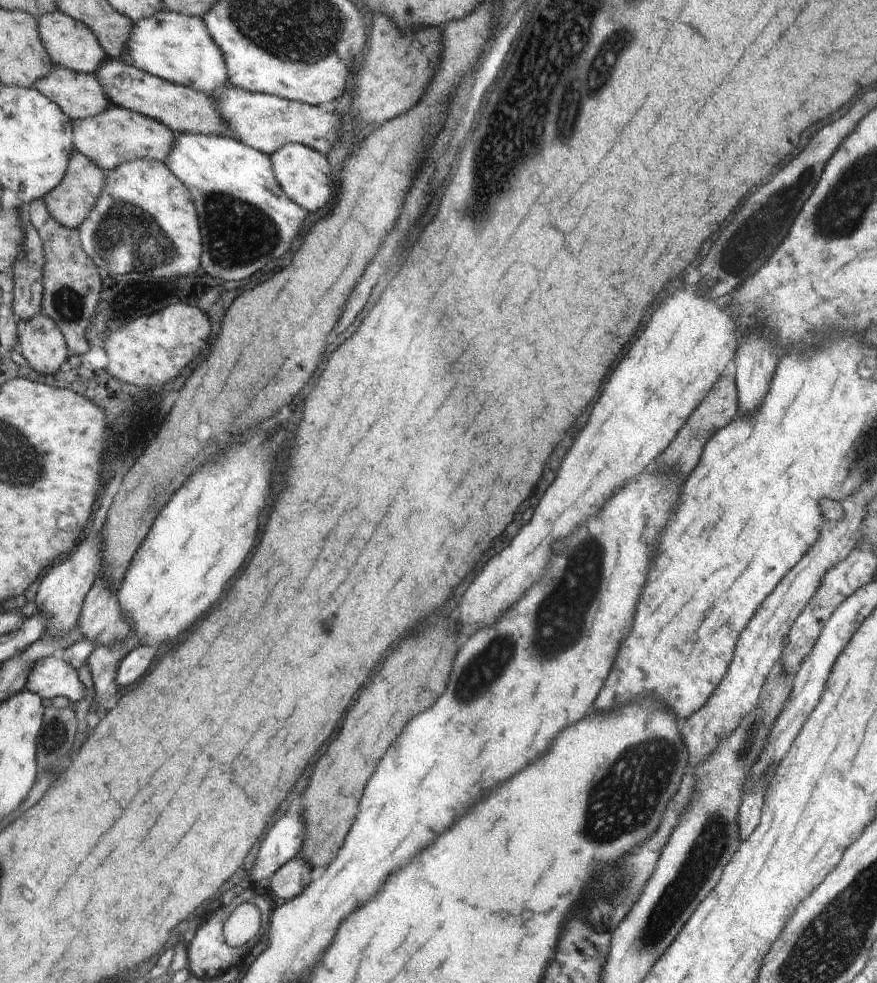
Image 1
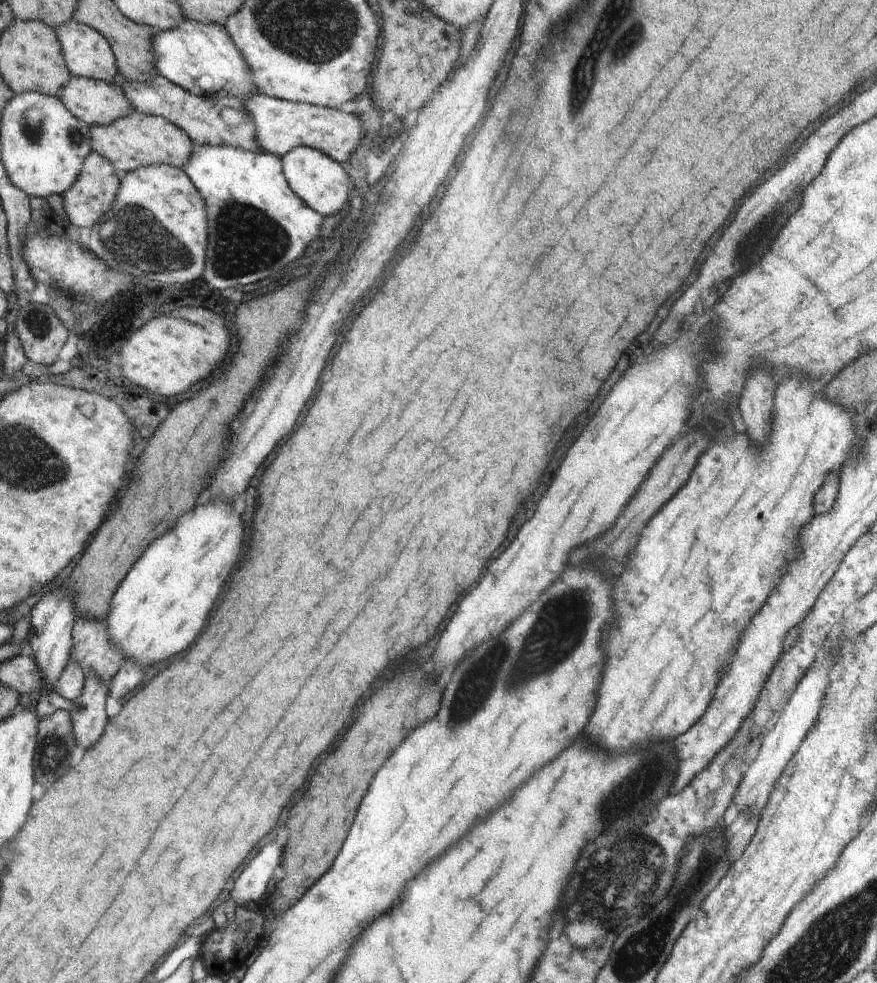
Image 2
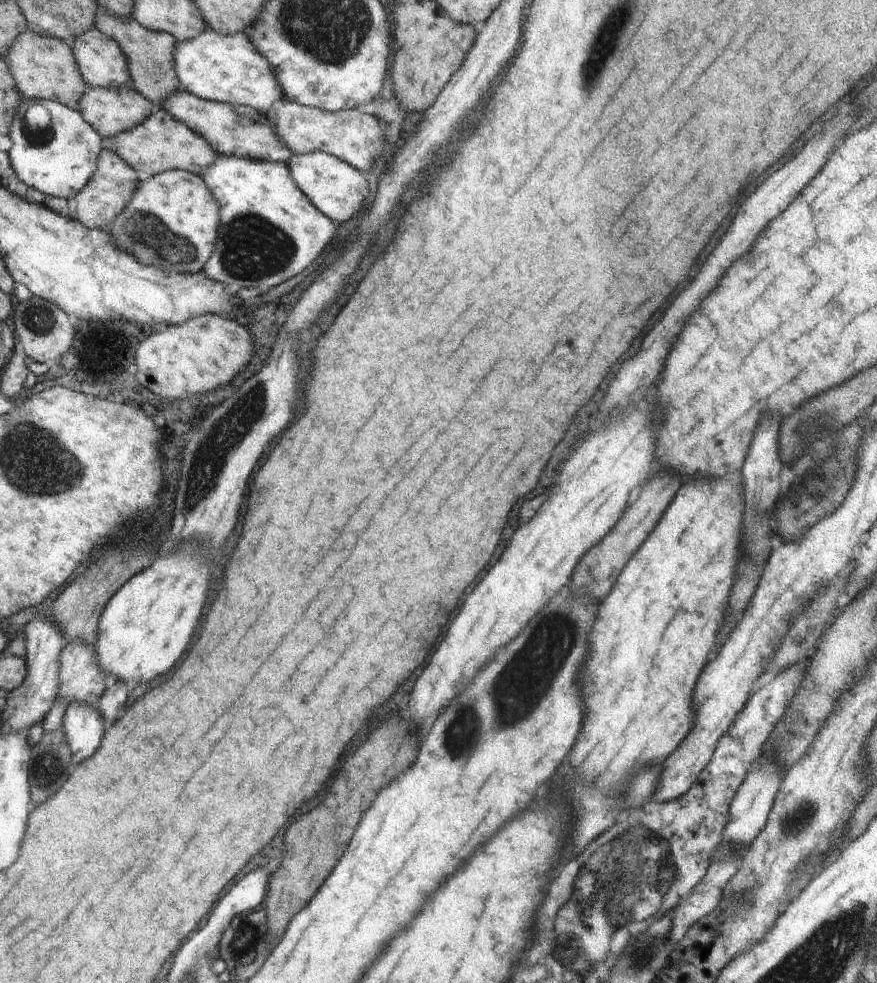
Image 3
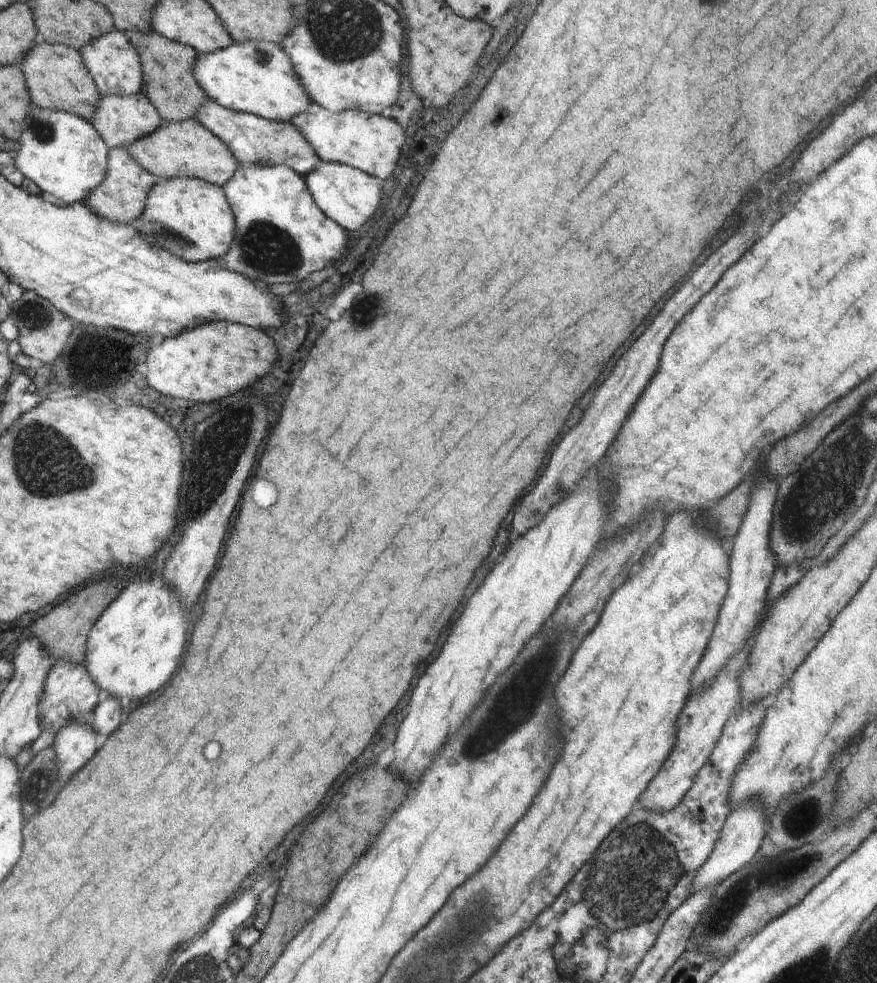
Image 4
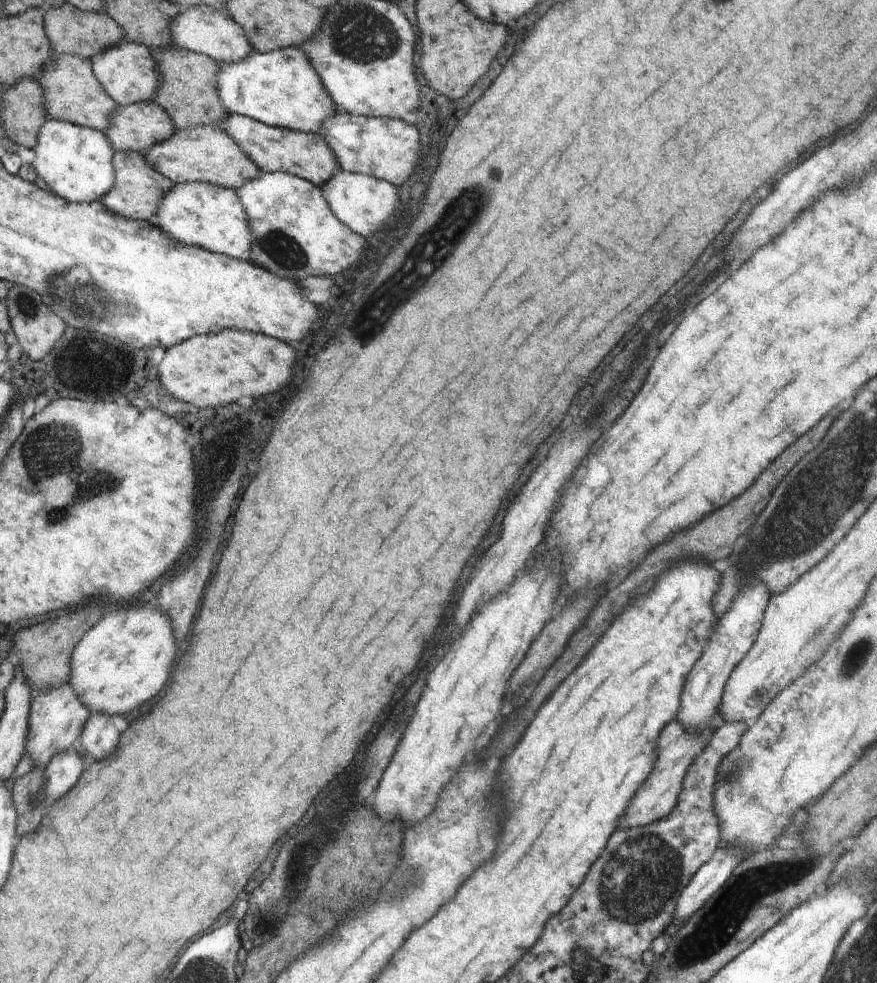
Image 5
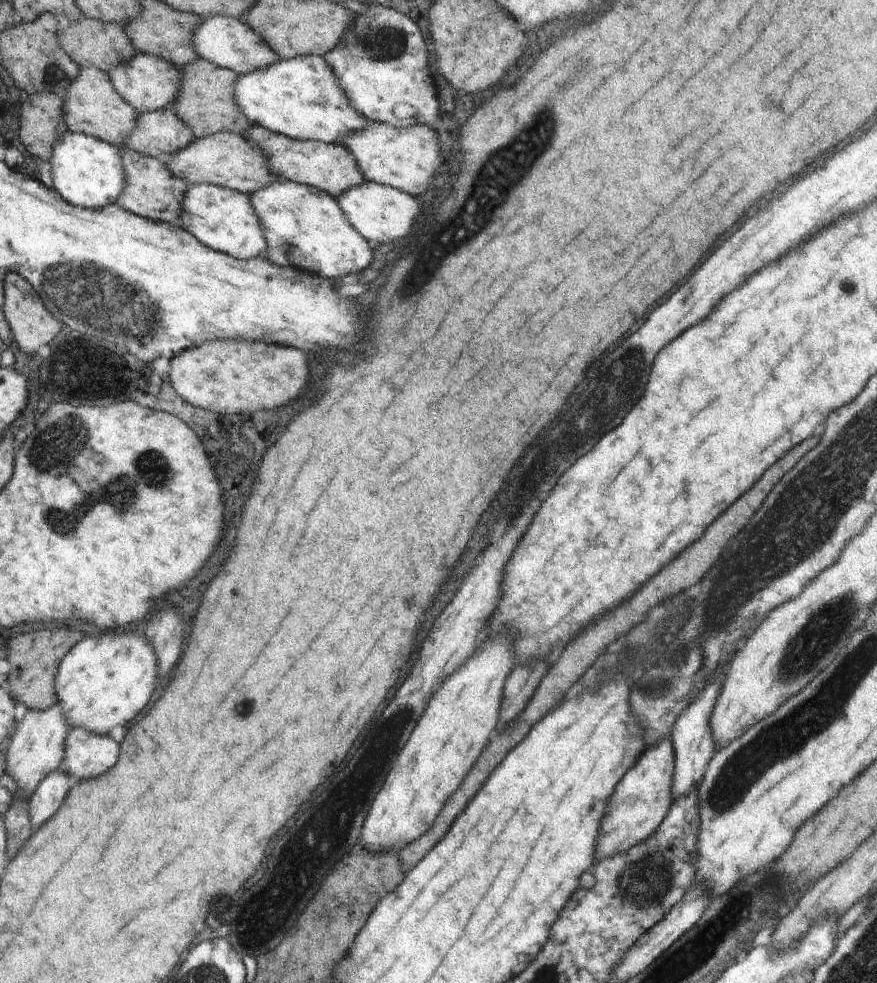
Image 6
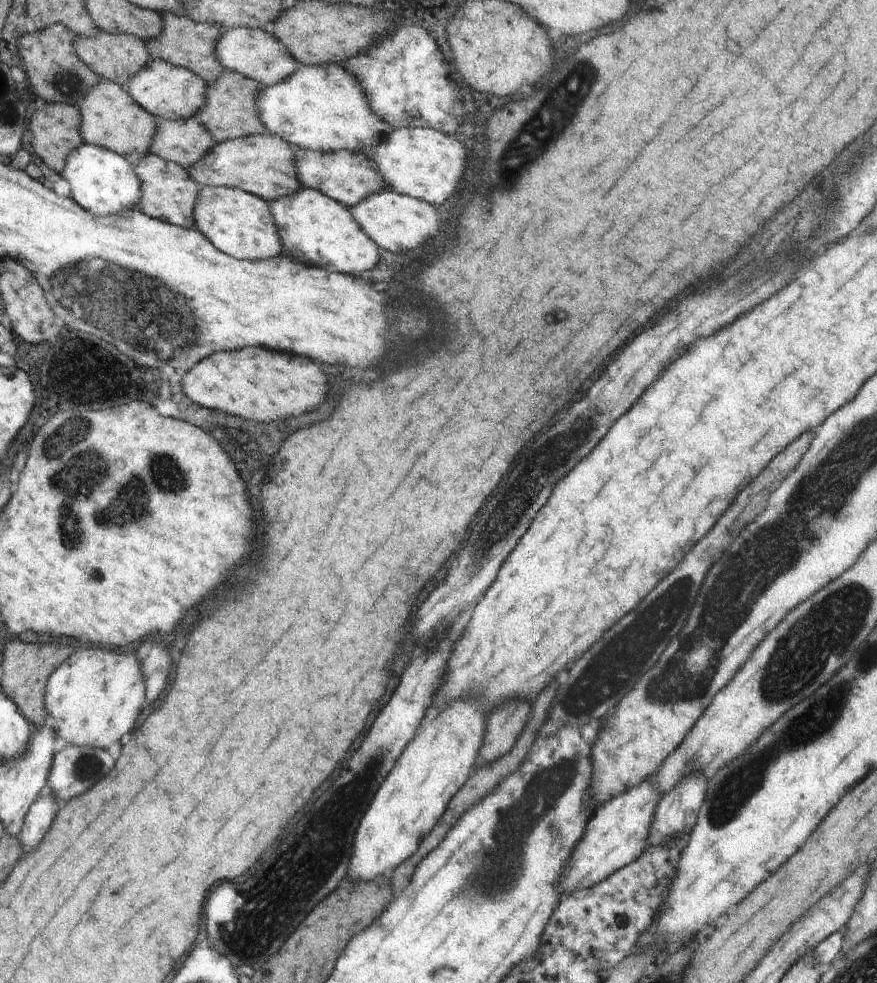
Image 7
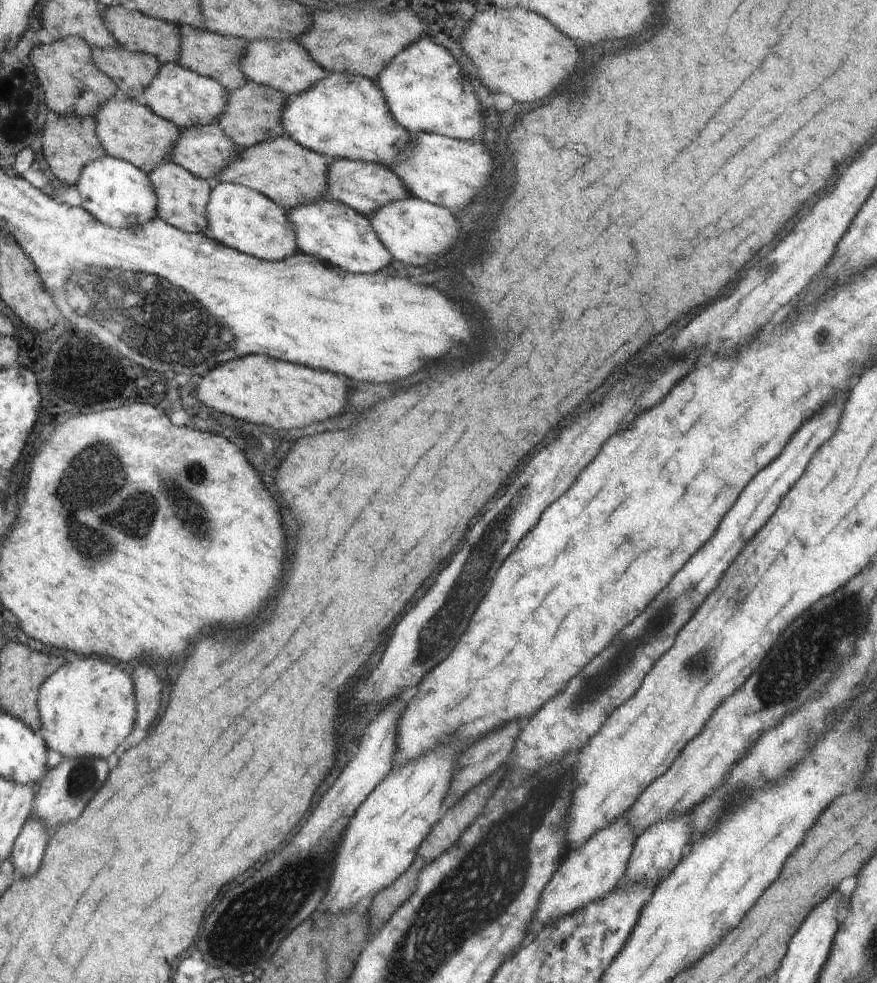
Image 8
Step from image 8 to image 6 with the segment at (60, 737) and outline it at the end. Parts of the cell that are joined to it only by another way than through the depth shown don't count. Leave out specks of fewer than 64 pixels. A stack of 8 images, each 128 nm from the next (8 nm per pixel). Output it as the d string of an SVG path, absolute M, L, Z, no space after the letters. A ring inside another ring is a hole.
M114 629L102 631L102 634L90 634L74 646L64 656L58 668L56 676L57 703L66 712L70 728L83 727L84 730L104 735L104 720L106 720L106 732L112 726L124 726L128 724L150 700L154 682L156 682L156 658L151 647L151 640L136 634L136 632Z

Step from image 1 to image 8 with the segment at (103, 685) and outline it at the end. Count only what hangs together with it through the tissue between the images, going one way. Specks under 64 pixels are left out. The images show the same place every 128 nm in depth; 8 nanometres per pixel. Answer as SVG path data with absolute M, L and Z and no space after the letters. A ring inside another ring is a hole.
M28 818L23 826L10 859L16 872L22 874L24 878L30 878L38 872L46 846L46 834L48 834L46 823L39 819Z

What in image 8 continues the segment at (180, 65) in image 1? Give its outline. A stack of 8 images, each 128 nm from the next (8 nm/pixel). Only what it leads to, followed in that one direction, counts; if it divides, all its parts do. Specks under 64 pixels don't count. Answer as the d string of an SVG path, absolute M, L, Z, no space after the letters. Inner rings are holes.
M328 73L327 77L316 83L310 90L304 91L302 94L296 97L287 98L287 105L281 113L281 121L283 122L283 127L285 128L284 136L295 140L299 145L305 146L314 152L323 154L331 159L350 159L357 161L366 161L372 164L379 164L385 167L392 167L397 163L400 163L402 159L405 158L404 155L412 155L415 148L411 145L410 132L407 131L400 123L395 121L395 118L391 116L388 108L388 103L385 101L384 93L382 89L377 85L376 80L372 80L363 76L353 75L350 73Z

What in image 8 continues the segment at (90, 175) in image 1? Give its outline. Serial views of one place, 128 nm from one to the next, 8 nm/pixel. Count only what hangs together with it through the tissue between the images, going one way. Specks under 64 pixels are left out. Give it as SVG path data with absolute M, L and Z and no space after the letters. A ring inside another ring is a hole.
M166 162L150 174L157 196L157 216L174 228L187 233L204 233L207 223L207 204L212 183L198 178L176 163Z

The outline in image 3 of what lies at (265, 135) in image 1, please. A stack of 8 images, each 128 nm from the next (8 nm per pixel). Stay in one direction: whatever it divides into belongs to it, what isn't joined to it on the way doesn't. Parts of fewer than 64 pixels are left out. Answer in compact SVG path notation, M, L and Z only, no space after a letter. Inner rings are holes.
M282 100L275 103L266 114L273 122L279 137L296 155L322 151L347 162L361 173L378 172L376 159L386 142L384 128L374 115L358 109L346 109L336 112L301 105L296 101Z

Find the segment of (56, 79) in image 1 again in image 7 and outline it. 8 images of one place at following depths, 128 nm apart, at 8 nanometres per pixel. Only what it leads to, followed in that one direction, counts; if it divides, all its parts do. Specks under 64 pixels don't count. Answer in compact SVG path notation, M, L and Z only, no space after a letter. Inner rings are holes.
M196 117L159 119L156 132L150 152L185 169L203 159L216 144L212 133Z

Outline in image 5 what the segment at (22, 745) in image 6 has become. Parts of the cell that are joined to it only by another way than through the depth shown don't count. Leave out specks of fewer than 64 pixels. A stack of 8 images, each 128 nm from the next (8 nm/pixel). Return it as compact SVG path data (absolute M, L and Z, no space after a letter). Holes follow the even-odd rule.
M68 683L64 686L38 691L31 700L30 734L28 734L26 752L34 767L43 771L52 757L65 754L66 751L79 746L80 737L90 718L90 710L79 698L74 687Z

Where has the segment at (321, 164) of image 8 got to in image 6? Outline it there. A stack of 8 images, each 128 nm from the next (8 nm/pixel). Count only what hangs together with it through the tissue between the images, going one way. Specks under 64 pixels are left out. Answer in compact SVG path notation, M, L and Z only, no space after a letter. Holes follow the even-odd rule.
M226 131L202 138L196 137L187 147L173 155L166 166L174 176L181 178L188 186L206 183L237 190L249 196L269 187L279 179L269 169L265 152L256 141L249 141L247 136Z

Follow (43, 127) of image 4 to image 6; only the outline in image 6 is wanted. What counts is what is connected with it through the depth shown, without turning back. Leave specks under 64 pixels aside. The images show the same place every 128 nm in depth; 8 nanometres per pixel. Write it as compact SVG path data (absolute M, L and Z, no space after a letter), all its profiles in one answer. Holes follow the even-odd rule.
M66 129L60 140L55 142L52 152L48 164L53 174L53 188L74 206L85 209L104 208L118 201L126 189L127 173L118 147Z

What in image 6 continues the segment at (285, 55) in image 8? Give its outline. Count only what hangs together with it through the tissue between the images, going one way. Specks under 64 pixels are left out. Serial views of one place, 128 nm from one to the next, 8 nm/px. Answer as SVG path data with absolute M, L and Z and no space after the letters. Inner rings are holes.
M227 16L202 19L193 34L193 45L200 57L216 66L233 70L237 75L263 71L280 60L267 42L244 20Z

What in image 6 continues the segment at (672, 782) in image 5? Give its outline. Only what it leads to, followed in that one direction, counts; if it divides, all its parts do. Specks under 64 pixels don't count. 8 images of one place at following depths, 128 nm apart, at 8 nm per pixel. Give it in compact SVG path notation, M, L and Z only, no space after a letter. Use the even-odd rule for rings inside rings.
M670 737L654 742L640 754L635 765L620 779L613 790L611 800L607 802L603 820L600 821L594 862L625 853L656 832L672 805L674 758Z

